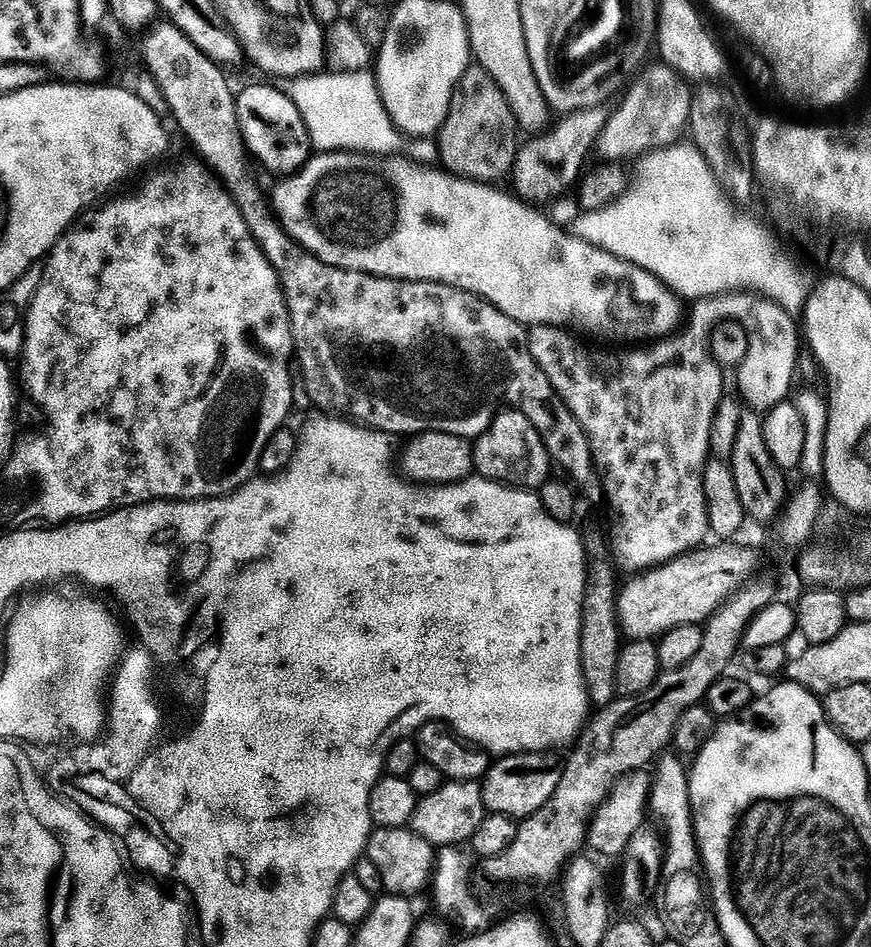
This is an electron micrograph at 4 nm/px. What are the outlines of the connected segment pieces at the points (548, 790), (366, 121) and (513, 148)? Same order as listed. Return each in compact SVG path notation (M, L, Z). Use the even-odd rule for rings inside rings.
M535 754L497 759L482 781L484 807L491 815L508 816L511 820L523 822L547 806L563 777L563 763L544 764L544 760L539 760Z
M367 71L324 75L292 78L286 85L288 96L302 114L313 149L320 152L395 153L402 136L384 109L375 79Z
M479 66L469 67L452 96L450 110L438 133L443 171L474 184L495 185L509 175L518 151L518 125L508 99Z

